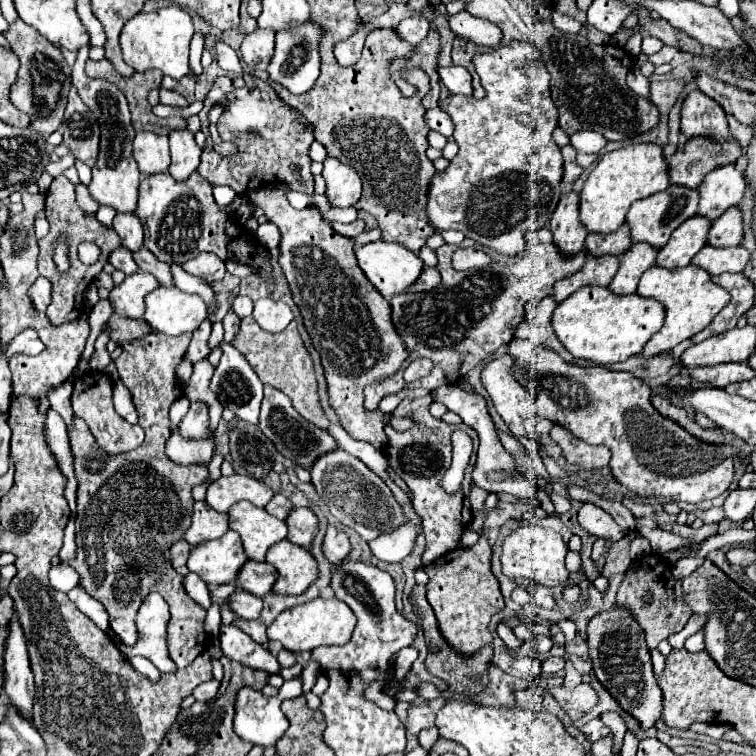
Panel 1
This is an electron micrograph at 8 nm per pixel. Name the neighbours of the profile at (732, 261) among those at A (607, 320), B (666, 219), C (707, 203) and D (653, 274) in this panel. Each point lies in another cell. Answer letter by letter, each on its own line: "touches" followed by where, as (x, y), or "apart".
A: apart
B: apart
C: apart
D: touches (702, 267)

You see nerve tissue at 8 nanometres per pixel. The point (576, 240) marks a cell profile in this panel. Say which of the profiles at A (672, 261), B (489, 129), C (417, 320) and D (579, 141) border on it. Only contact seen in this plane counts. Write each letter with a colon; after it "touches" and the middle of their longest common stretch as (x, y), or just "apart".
A: apart
B: touches (554, 210)
C: touches (567, 254)
D: apart

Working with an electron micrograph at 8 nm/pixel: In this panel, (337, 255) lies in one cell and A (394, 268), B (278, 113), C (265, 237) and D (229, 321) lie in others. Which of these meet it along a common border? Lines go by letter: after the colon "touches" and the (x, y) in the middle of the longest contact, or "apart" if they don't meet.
A: touches (368, 278)
B: touches (258, 188)
C: touches (278, 229)
D: apart

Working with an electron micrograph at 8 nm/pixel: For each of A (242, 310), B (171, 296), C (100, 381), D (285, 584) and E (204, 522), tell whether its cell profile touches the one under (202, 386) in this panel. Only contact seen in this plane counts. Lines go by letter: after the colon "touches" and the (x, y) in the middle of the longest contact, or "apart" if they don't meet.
A: apart
B: apart
C: apart
D: apart
E: apart

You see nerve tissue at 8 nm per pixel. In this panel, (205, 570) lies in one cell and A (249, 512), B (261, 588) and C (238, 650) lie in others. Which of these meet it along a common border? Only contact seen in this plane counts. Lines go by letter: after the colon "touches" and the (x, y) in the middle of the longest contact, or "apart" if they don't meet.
A: touches (241, 541)
B: touches (240, 570)
C: apart

